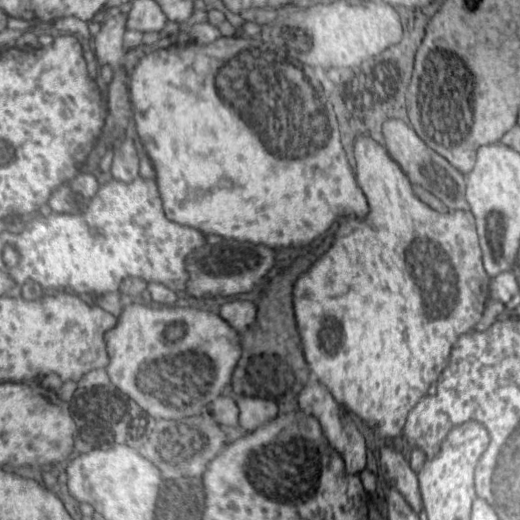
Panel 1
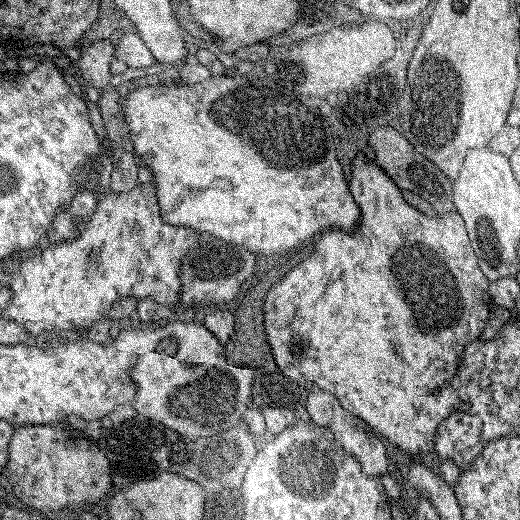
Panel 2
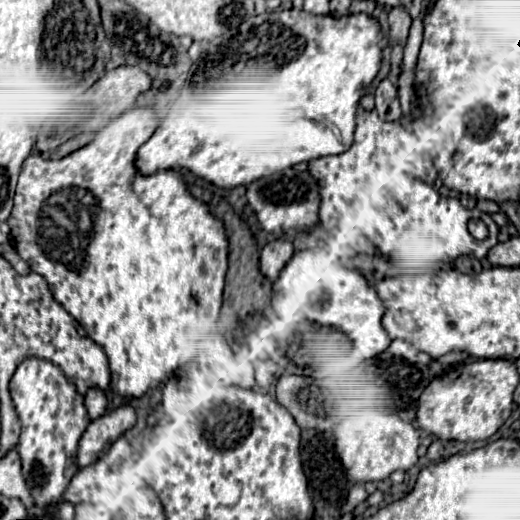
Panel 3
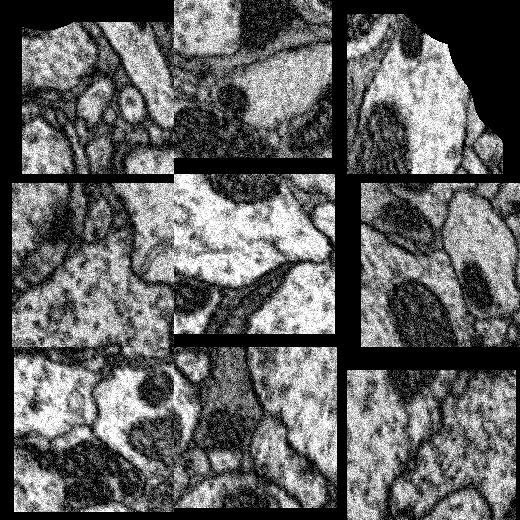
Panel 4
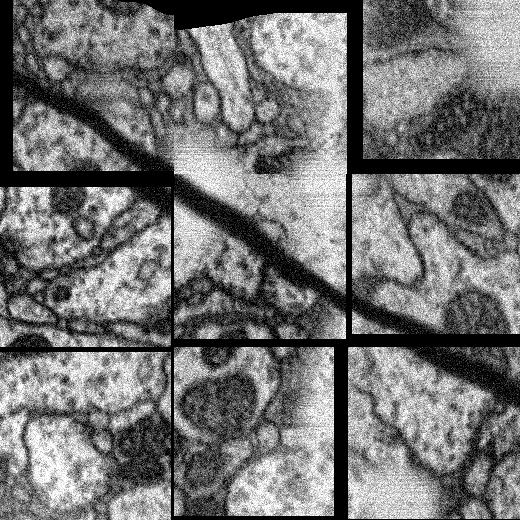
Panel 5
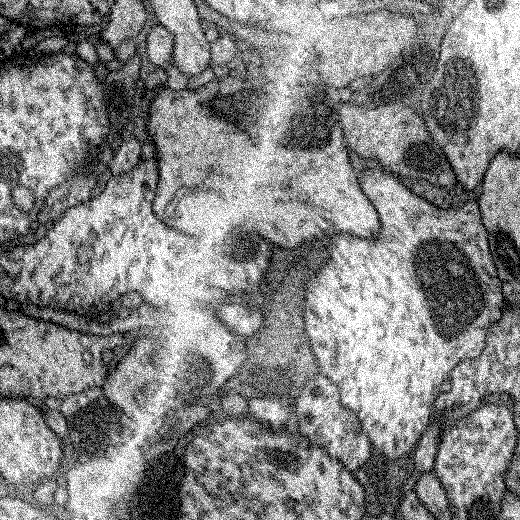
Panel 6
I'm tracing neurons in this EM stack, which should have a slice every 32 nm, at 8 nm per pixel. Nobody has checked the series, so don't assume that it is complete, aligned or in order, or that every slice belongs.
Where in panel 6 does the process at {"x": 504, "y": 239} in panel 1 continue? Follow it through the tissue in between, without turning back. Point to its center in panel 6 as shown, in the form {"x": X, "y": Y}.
{"x": 514, "y": 209}

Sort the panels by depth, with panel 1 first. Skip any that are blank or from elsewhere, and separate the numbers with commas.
1, 2, 3, 4, 5, 6

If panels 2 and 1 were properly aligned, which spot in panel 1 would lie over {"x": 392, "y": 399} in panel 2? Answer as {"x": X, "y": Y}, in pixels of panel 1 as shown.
{"x": 375, "y": 386}

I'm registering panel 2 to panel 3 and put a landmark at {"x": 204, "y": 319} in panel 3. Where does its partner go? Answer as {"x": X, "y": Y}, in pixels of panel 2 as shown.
{"x": 293, "y": 368}

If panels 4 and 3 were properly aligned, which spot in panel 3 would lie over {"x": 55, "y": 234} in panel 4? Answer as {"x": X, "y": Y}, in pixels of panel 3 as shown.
{"x": 424, "y": 112}

